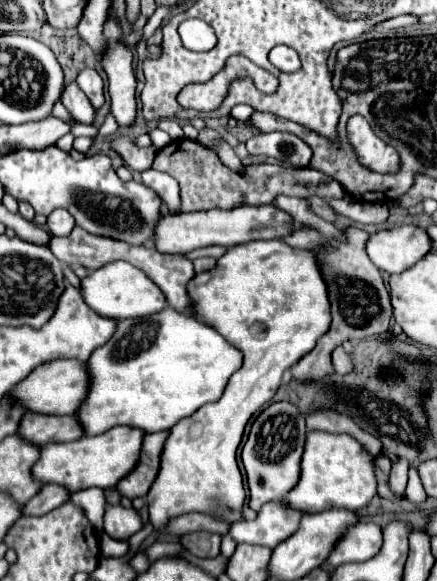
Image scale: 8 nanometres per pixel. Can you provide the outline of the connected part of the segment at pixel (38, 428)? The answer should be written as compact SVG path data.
M25 412L17 434L35 446L41 446L47 442L79 440L83 430L77 422L77 416L45 416Z

